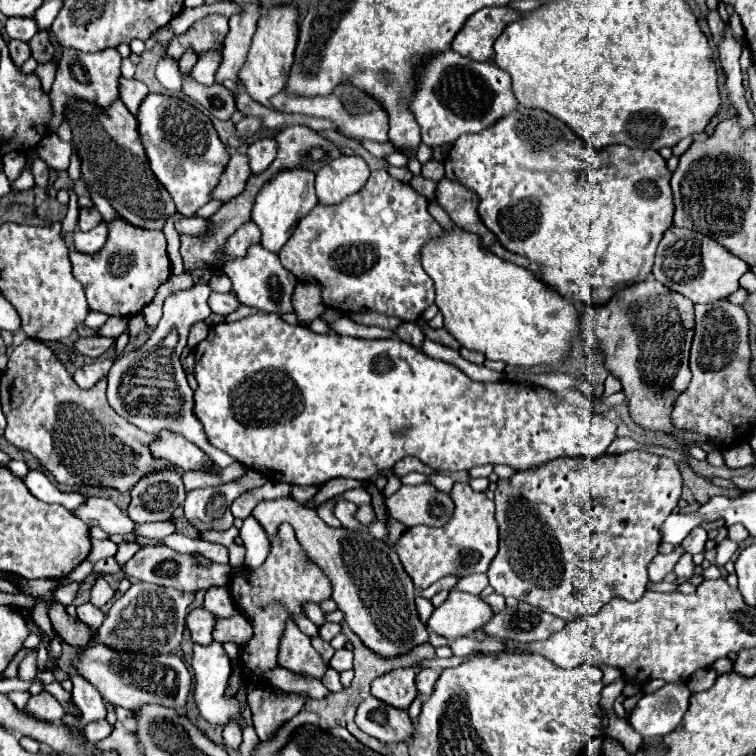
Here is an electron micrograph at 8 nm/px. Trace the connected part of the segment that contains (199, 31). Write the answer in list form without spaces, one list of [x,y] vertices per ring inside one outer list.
[[[208,15],[200,21],[196,21],[184,35],[174,37],[170,43],[170,57],[180,59],[180,55],[188,49],[194,47],[196,53],[214,49],[220,41],[224,41],[228,33],[228,19],[224,15]]]

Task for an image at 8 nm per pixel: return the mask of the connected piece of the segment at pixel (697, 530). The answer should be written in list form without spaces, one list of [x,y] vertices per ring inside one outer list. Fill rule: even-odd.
[[[697,526],[683,540],[682,547],[684,547],[684,551],[690,551],[690,553],[700,553],[700,551],[704,551],[704,545],[706,545],[707,540],[707,531],[701,526]]]

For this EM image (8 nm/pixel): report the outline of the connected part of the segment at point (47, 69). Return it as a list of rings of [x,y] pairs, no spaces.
[[[52,61],[46,63],[46,65],[38,65],[38,67],[36,67],[36,75],[38,75],[40,81],[42,81],[42,89],[48,93],[50,87],[52,87],[54,75],[56,75],[56,65],[52,65]]]

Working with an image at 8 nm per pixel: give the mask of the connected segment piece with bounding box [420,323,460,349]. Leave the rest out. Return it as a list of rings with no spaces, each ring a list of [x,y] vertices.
[[[420,323],[420,327],[422,327],[422,333],[426,335],[426,339],[432,339],[432,341],[446,345],[446,347],[452,347],[452,349],[460,349],[460,343],[444,327],[442,329],[430,329],[430,325],[426,325],[426,323]]]

